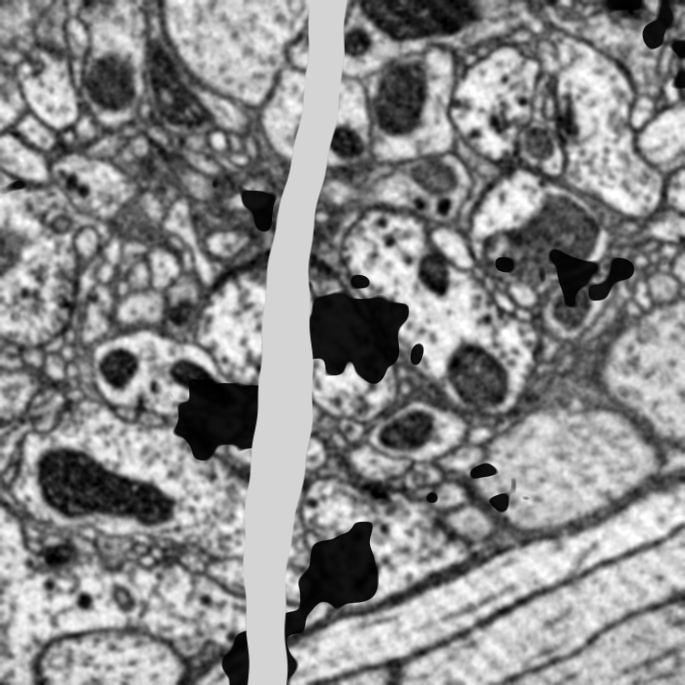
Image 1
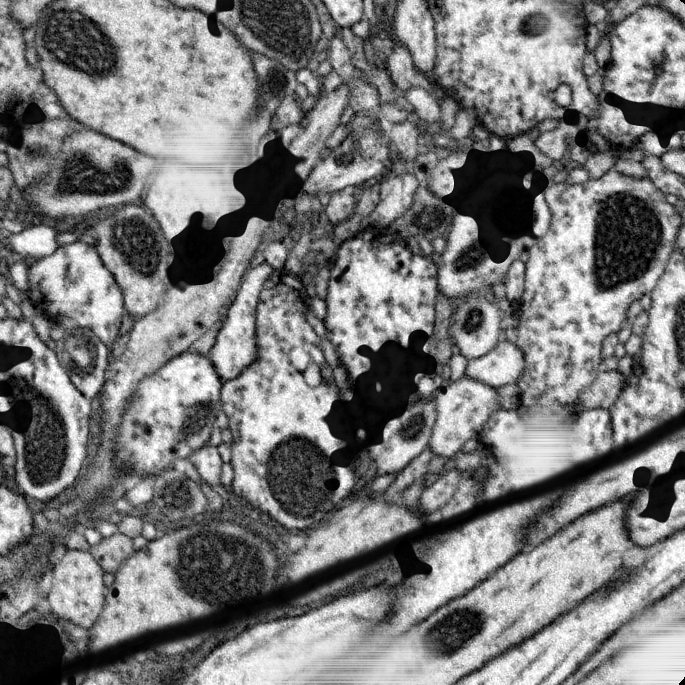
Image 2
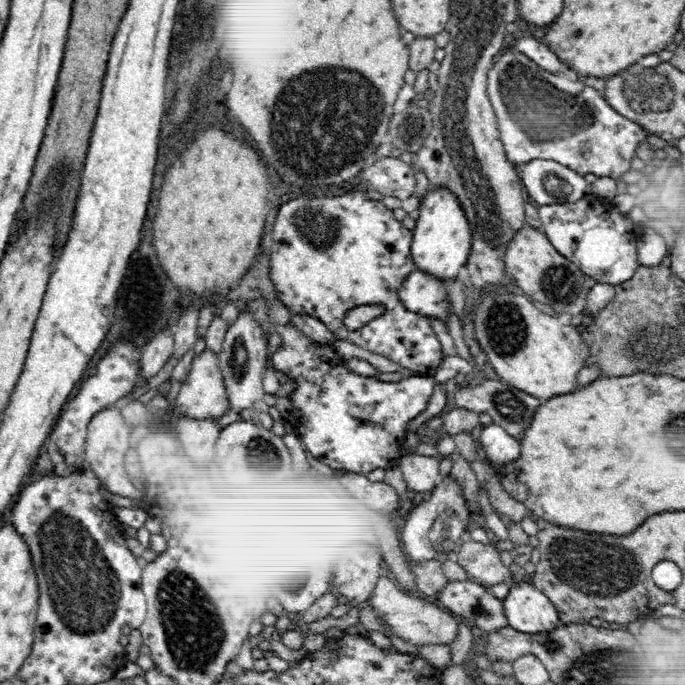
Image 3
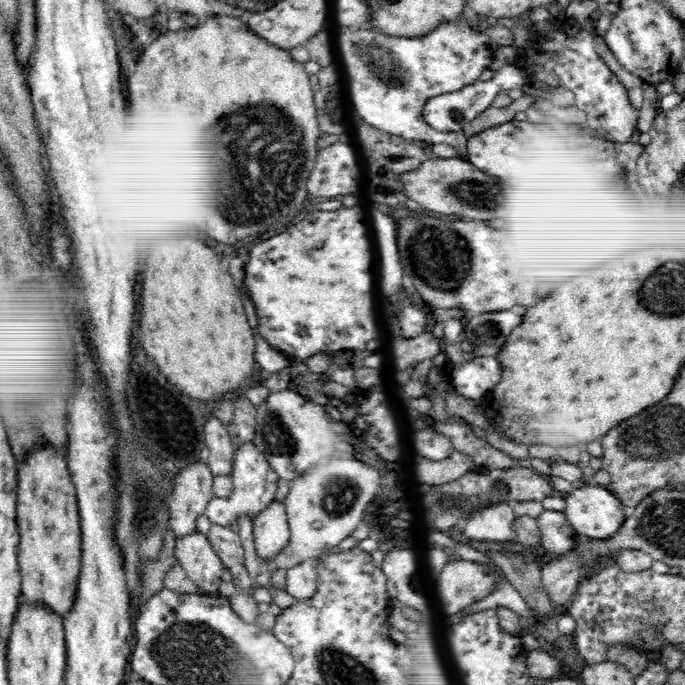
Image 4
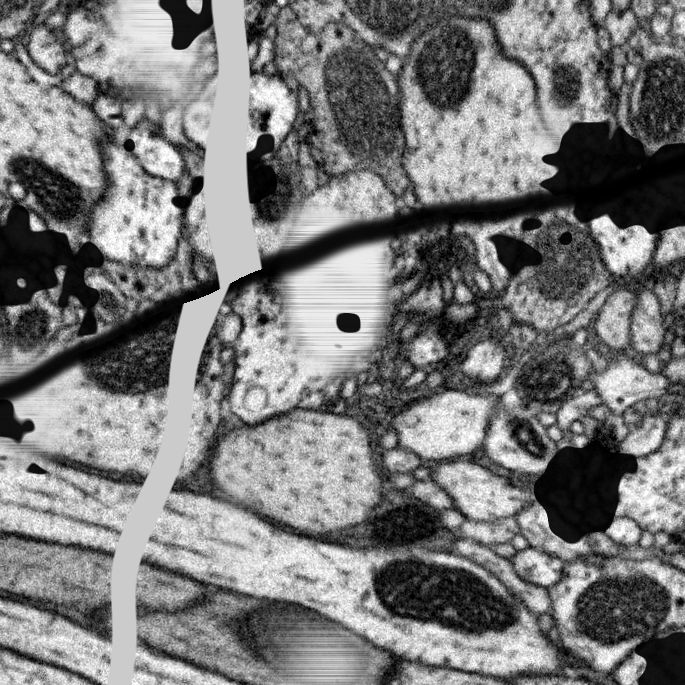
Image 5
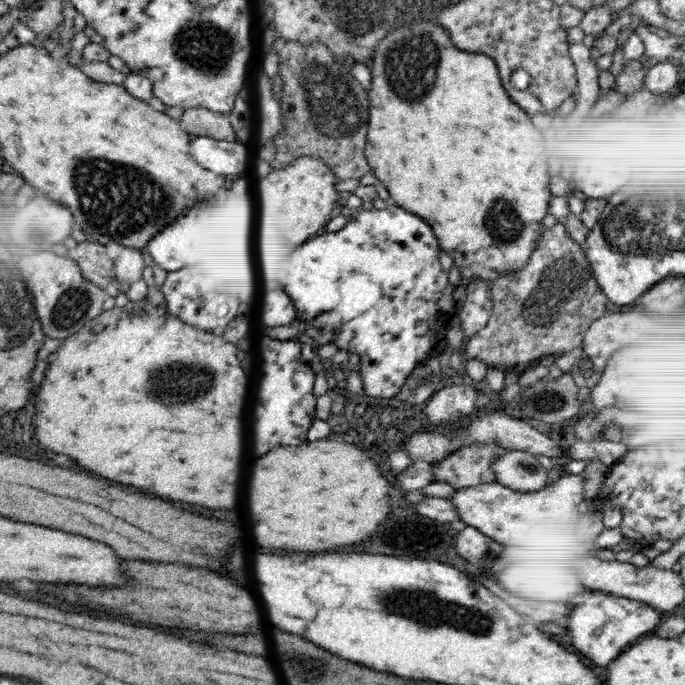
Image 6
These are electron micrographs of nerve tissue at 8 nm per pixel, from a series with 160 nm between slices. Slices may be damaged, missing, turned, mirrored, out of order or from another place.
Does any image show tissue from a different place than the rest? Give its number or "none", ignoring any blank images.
none

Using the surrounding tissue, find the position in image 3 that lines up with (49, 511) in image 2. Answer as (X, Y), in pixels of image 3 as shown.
(492, 41)

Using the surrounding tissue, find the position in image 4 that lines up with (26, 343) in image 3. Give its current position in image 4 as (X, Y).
(66, 477)

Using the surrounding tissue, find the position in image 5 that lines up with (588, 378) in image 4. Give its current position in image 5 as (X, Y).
(497, 145)

